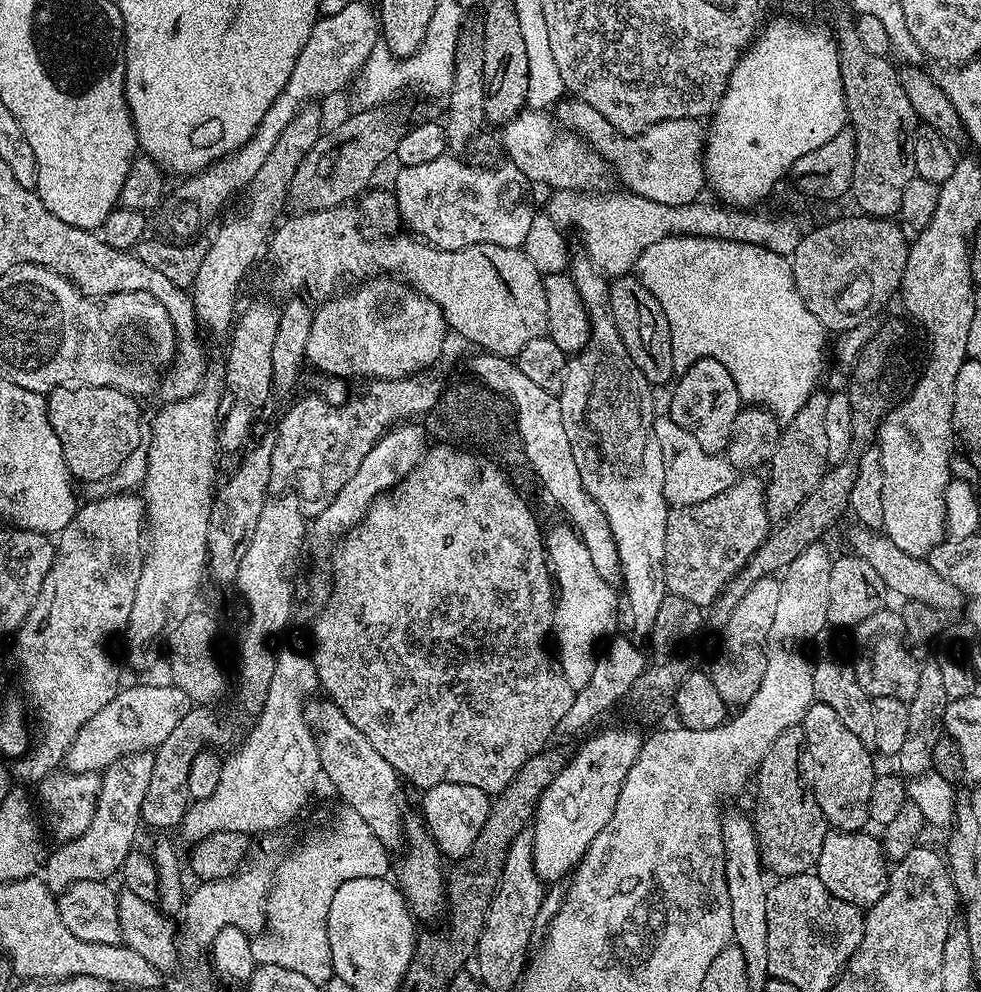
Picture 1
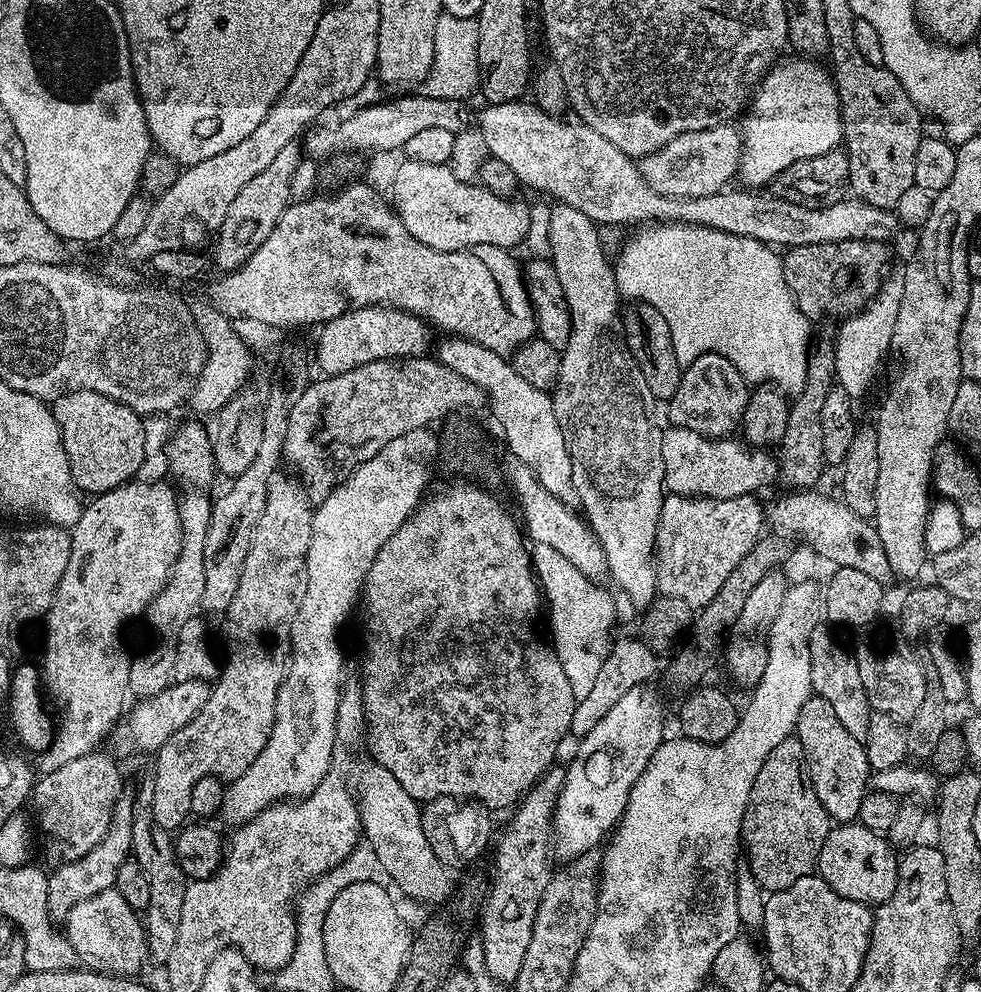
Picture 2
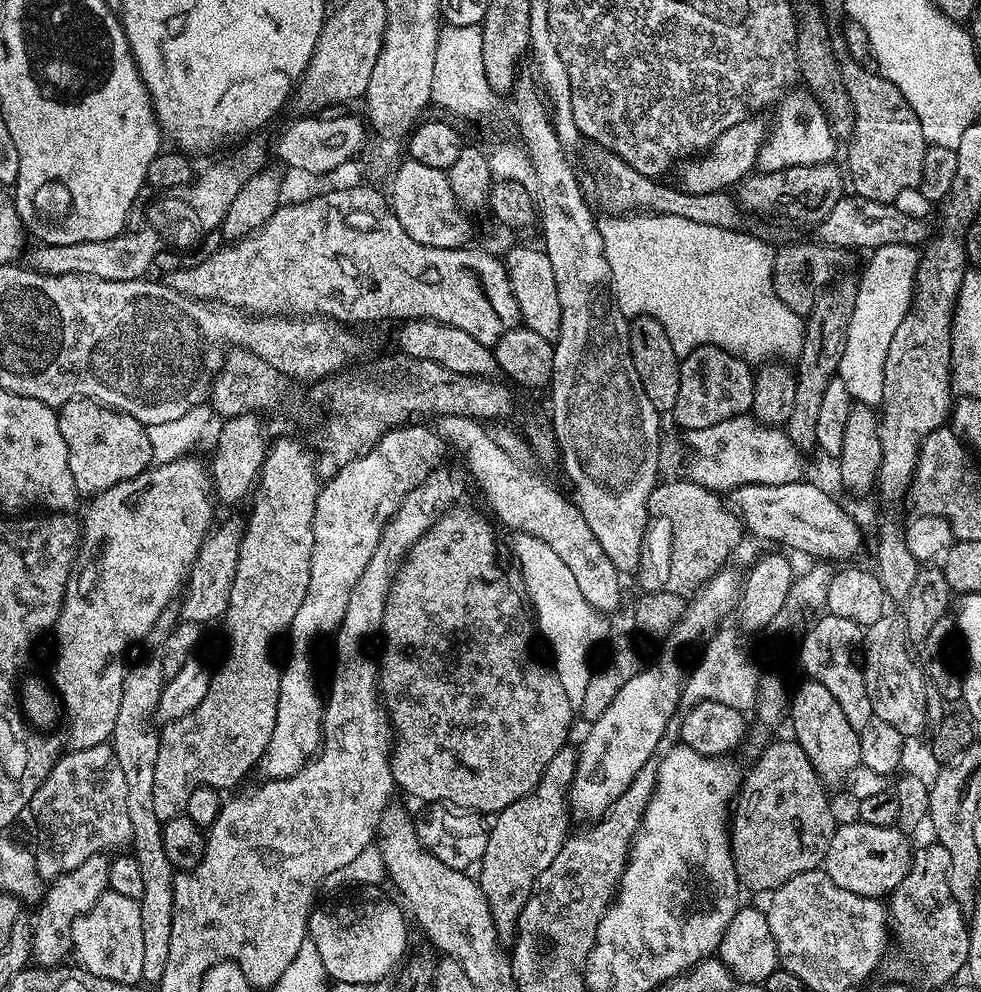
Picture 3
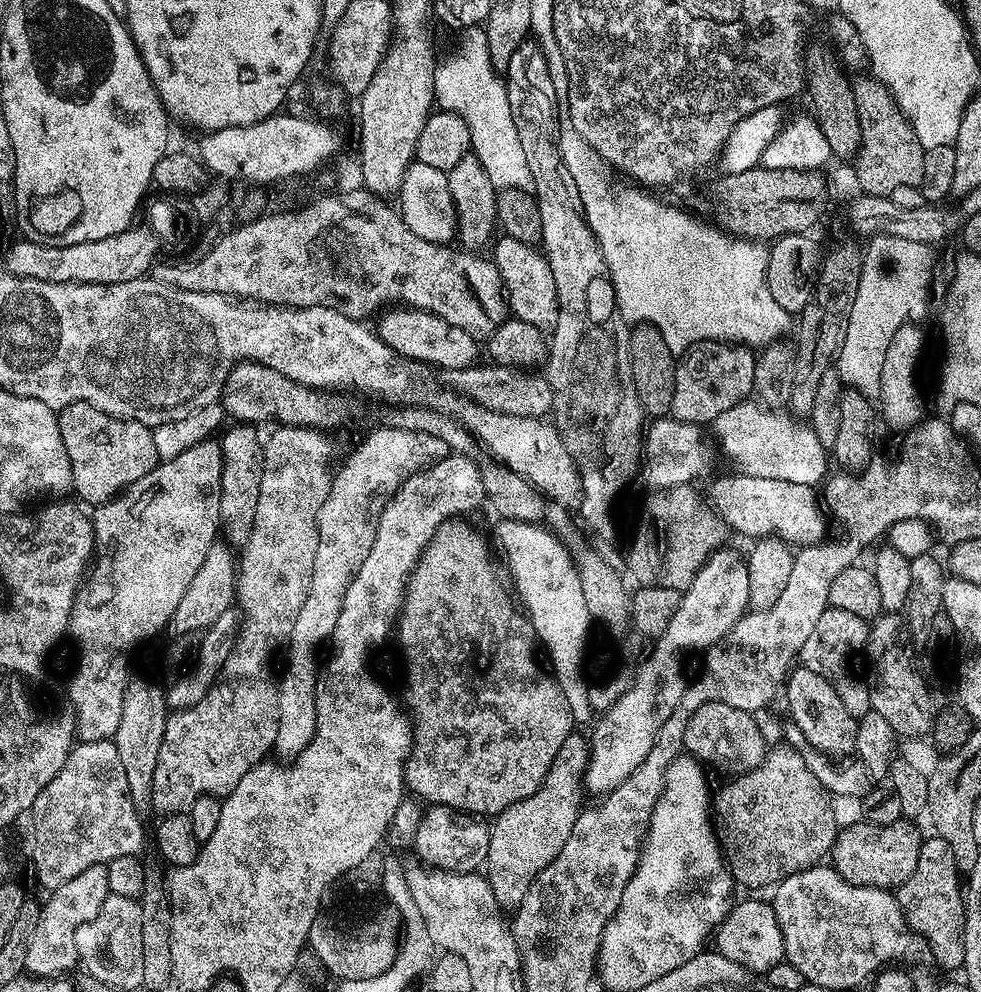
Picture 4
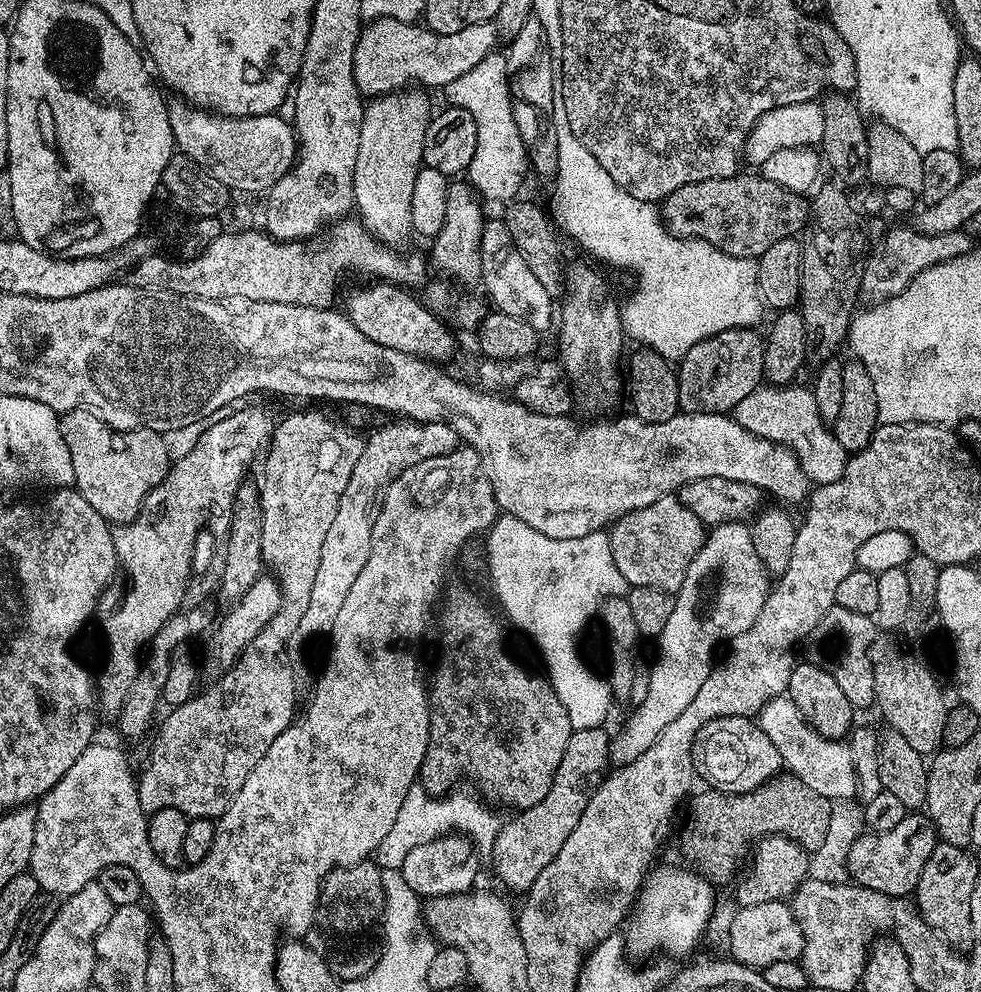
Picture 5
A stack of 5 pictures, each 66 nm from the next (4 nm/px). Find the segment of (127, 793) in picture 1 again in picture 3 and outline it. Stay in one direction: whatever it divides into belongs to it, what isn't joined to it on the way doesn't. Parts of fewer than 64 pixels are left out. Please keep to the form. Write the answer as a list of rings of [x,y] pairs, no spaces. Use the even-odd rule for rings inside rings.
[[[101,854],[86,858],[82,866],[62,874],[57,880],[47,885],[46,891],[35,909],[32,926],[32,960],[39,967],[55,968],[63,965],[67,956],[72,952],[72,927],[82,914],[86,914],[102,898],[102,894],[109,891],[108,875],[110,874],[110,860]]]

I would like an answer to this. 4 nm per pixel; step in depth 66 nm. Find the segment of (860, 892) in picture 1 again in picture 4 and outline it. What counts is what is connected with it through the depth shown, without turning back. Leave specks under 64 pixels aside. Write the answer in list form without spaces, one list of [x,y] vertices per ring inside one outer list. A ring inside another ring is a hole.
[[[904,818],[890,826],[859,823],[852,824],[849,828],[841,827],[837,831],[836,842],[830,853],[831,867],[854,886],[899,889],[900,885],[910,878],[910,874],[914,874],[914,866],[918,866],[922,835],[920,836],[919,830],[912,825],[915,823]]]

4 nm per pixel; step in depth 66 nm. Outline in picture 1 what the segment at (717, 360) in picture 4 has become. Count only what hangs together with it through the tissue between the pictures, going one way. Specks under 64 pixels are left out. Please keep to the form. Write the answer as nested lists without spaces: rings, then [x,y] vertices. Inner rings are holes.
[[[702,358],[691,364],[675,384],[676,389],[668,400],[666,414],[678,422],[678,426],[687,428],[690,434],[694,434],[694,439],[698,441],[698,446],[702,446],[702,450],[713,454],[723,453],[730,442],[734,418],[738,418],[742,407],[738,386],[730,370],[726,370],[726,366],[714,358]]]

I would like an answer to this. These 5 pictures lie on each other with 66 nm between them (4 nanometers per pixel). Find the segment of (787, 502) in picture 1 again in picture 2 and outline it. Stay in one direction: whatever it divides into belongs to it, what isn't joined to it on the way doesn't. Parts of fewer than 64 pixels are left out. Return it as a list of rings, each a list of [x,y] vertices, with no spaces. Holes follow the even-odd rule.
[[[817,335],[808,350],[808,369],[802,390],[788,405],[786,434],[778,445],[778,480],[788,490],[812,490],[826,471],[822,454],[822,405],[834,387],[836,342],[831,335]]]

